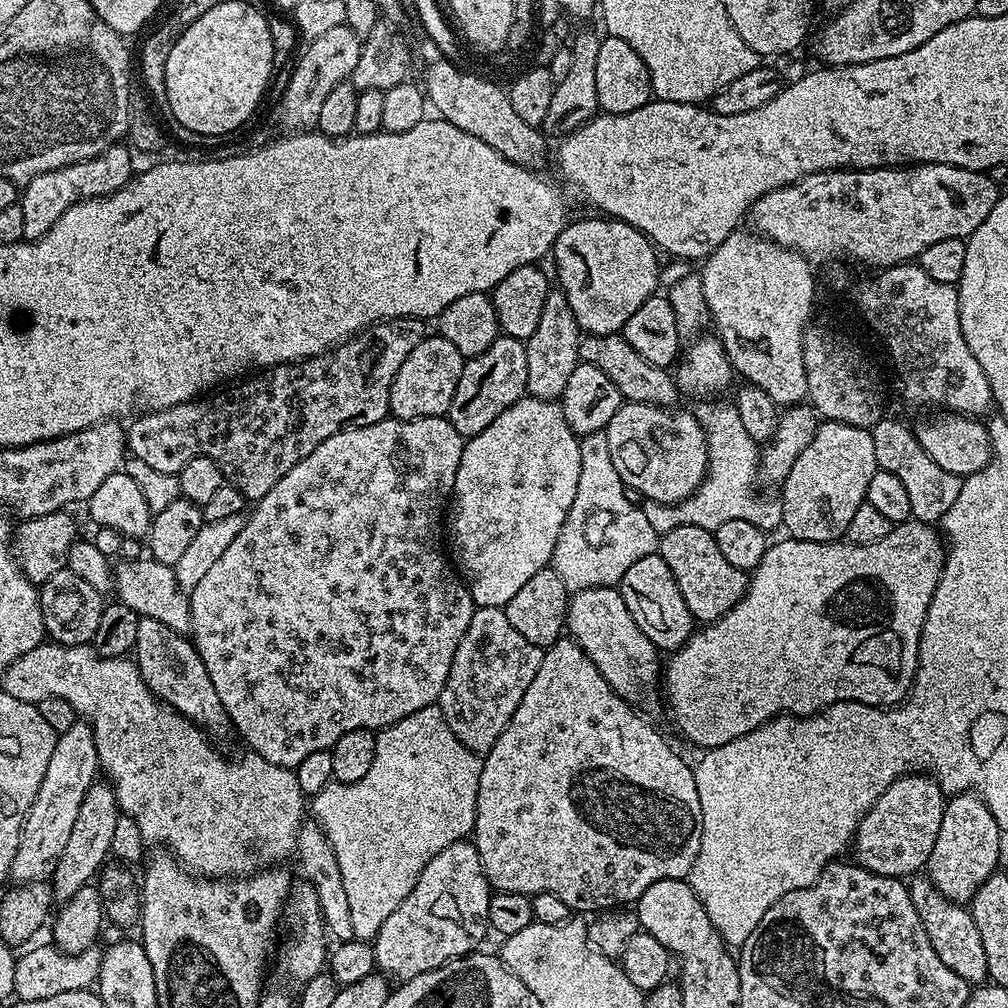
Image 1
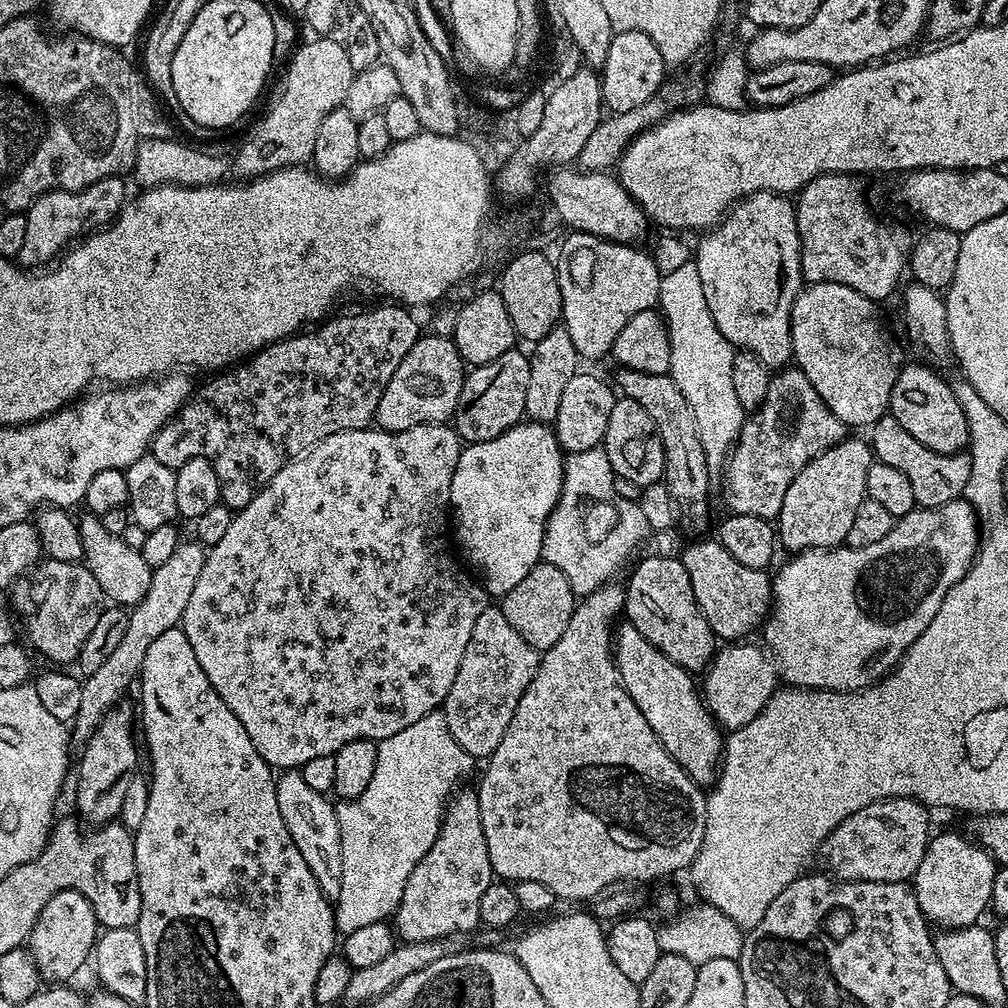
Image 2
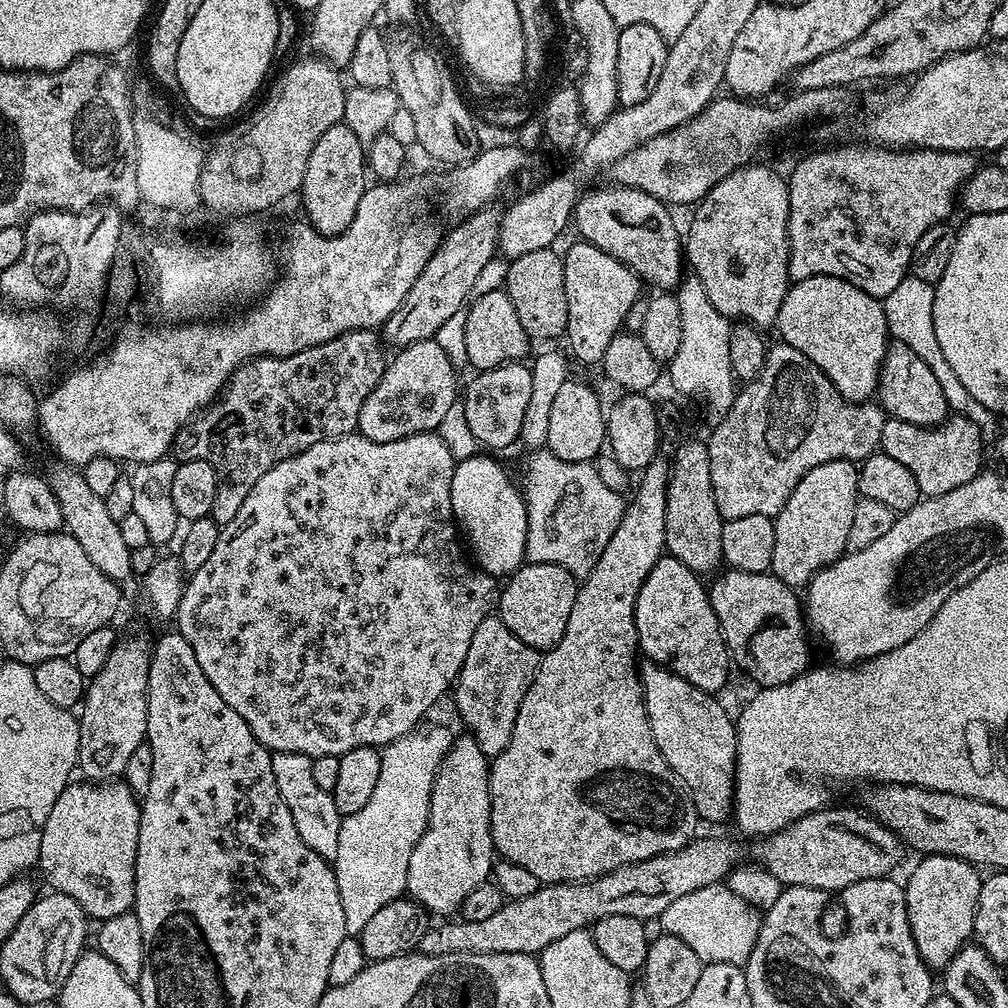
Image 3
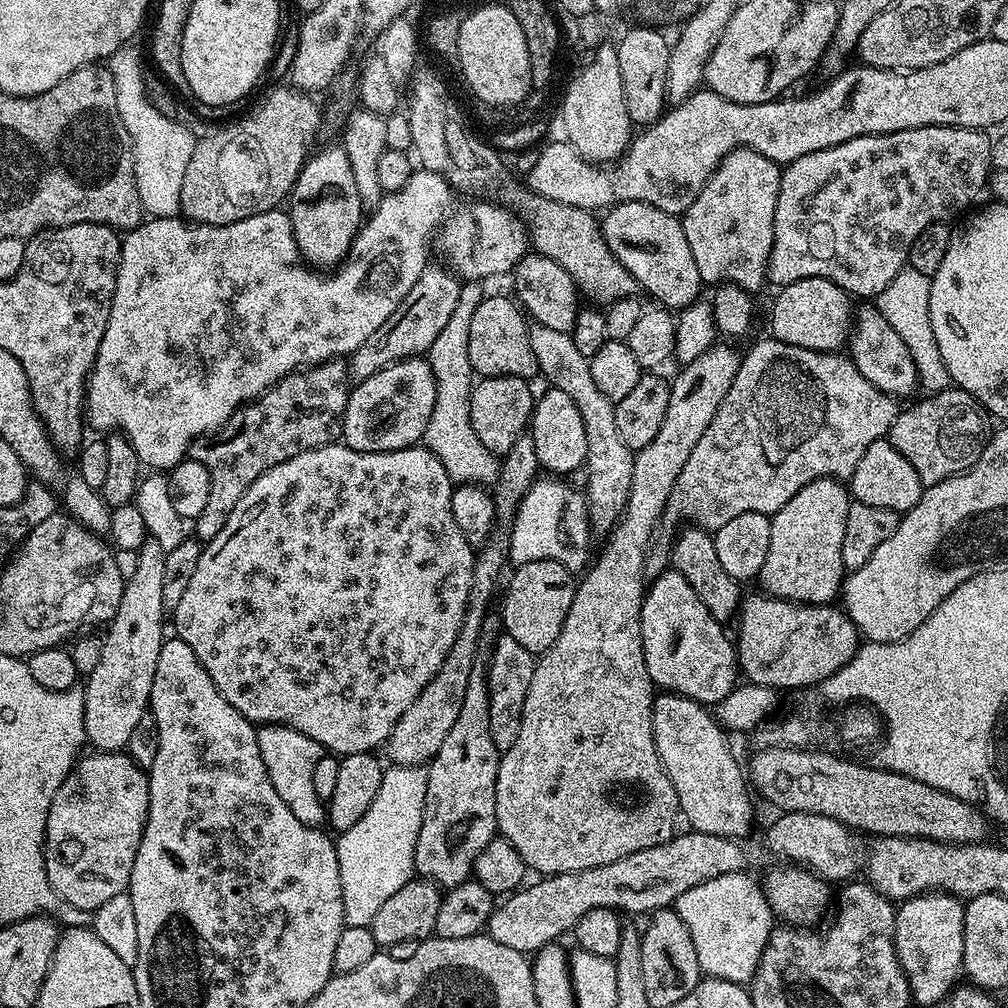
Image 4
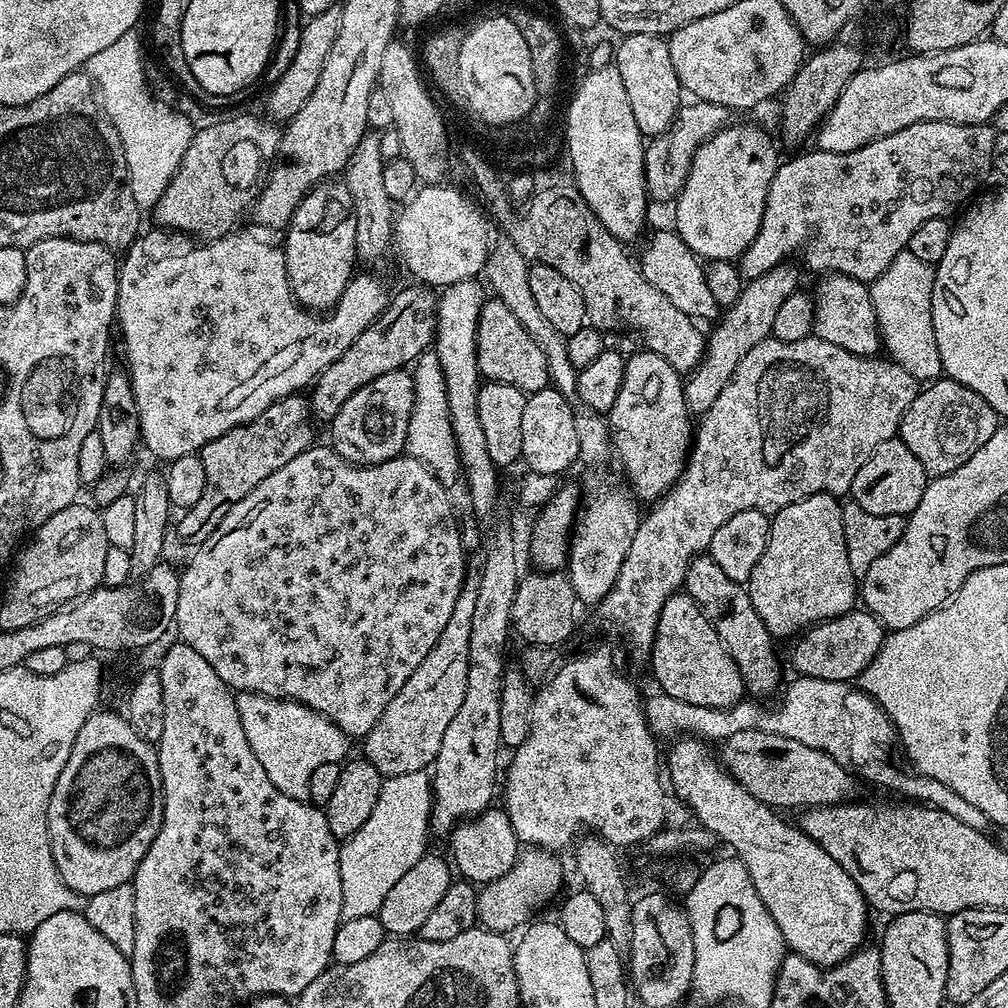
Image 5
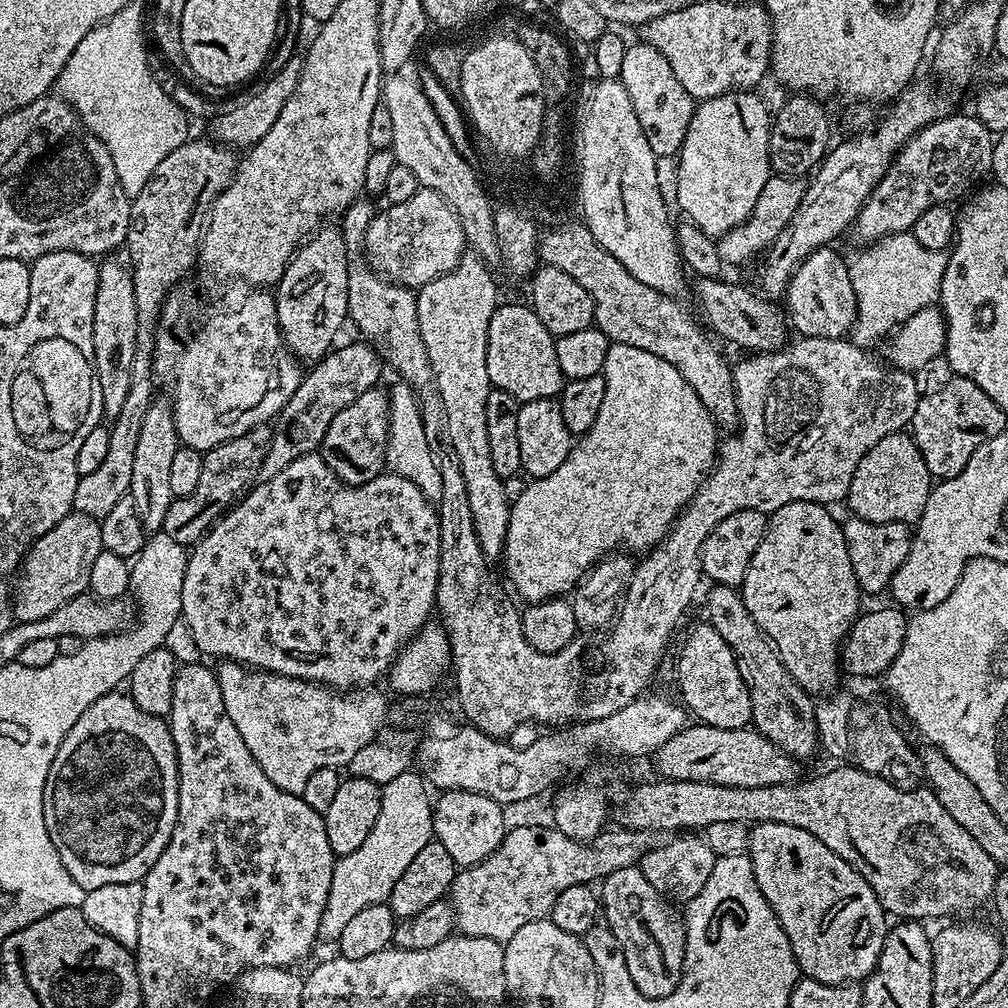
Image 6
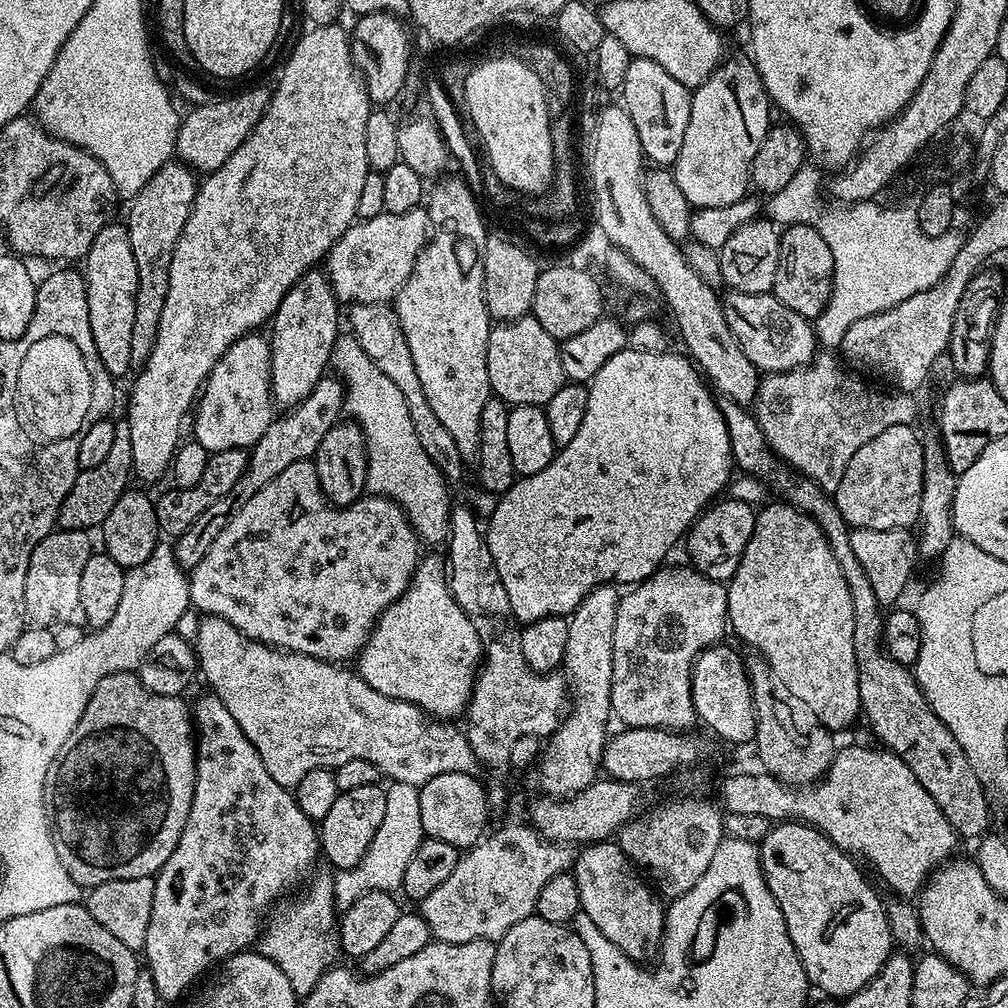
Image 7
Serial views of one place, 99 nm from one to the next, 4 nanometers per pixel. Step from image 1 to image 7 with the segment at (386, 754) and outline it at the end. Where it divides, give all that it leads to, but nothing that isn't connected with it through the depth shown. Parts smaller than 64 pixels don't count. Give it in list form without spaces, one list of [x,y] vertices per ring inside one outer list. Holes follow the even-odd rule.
[[[389,783],[386,788],[386,814],[382,818],[382,826],[378,826],[378,834],[374,834],[374,842],[370,842],[370,850],[366,850],[358,866],[335,873],[332,885],[337,909],[354,906],[357,898],[367,892],[392,892],[399,889],[404,882],[406,862],[410,862],[414,850],[418,850],[425,839],[420,789],[409,784]]]

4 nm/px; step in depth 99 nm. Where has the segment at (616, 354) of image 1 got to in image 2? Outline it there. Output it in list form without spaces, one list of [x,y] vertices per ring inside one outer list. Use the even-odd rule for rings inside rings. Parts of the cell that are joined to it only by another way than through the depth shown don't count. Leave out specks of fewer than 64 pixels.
[[[620,368],[617,373],[615,387],[627,399],[638,402],[646,414],[650,414],[656,433],[660,435],[664,451],[662,487],[671,494],[673,505],[684,511],[696,534],[703,533],[700,531],[708,524],[708,491],[712,488],[714,476],[708,470],[706,450],[702,450],[702,442],[698,442],[698,426],[694,426],[694,413],[690,411],[686,398],[682,398],[682,390],[674,386],[669,375],[642,374],[642,370],[629,368]]]

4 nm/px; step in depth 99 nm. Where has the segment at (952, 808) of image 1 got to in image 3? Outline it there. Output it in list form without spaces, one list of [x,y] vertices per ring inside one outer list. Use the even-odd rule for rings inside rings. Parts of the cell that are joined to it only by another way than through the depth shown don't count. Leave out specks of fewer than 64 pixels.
[[[925,855],[916,864],[916,869],[909,874],[904,884],[906,894],[906,914],[910,918],[910,930],[914,934],[914,944],[924,963],[933,970],[942,970],[954,958],[954,954],[969,941],[973,935],[974,918],[978,910],[978,894],[982,879],[977,865],[968,864],[953,856]]]

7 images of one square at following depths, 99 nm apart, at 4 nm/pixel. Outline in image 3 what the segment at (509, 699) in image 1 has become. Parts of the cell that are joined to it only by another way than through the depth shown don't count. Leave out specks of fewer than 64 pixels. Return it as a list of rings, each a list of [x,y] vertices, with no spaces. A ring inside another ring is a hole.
[[[493,614],[478,622],[474,638],[470,638],[470,650],[466,650],[466,662],[456,675],[456,712],[465,724],[467,735],[478,742],[478,750],[489,758],[495,758],[510,746],[510,734],[514,734],[514,722],[518,718],[518,706],[534,682],[534,674],[540,665],[541,653],[526,646],[522,638],[510,634],[506,622]]]

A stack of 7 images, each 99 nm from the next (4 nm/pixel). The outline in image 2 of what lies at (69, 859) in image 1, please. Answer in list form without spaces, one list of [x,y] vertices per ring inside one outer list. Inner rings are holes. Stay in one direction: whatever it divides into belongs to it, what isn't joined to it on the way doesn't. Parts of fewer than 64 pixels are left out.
[[[113,706],[104,713],[100,725],[92,731],[92,736],[87,744],[83,745],[80,756],[80,777],[76,780],[76,808],[80,811],[79,819],[88,826],[99,826],[109,823],[119,817],[122,810],[122,798],[126,798],[126,786],[128,777],[136,764],[136,740],[132,737],[132,720],[134,724],[134,712],[128,708]]]

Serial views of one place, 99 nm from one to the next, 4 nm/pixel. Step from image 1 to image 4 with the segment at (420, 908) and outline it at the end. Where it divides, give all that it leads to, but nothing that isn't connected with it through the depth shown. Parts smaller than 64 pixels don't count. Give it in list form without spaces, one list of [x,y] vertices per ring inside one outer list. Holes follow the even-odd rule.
[[[476,659],[474,670],[470,670],[470,682],[466,682],[466,698],[462,698],[462,710],[458,710],[458,718],[454,726],[450,726],[450,734],[438,746],[438,754],[427,765],[428,777],[426,778],[426,798],[424,799],[424,813],[422,814],[422,830],[418,830],[418,842],[414,846],[414,872],[417,877],[431,880],[437,886],[445,889],[453,888],[456,884],[461,884],[463,880],[469,879],[473,875],[472,867],[482,854],[482,850],[494,839],[497,839],[498,829],[496,826],[496,783],[498,782],[498,766],[502,753],[494,746],[494,734],[490,734],[490,694],[488,693],[488,669],[483,659]]]

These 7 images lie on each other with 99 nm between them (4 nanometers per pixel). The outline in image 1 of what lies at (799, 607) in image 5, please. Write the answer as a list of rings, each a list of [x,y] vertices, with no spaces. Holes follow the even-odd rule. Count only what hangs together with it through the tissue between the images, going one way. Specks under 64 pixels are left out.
[[[824,420],[817,427],[814,438],[810,438],[810,446],[798,454],[798,462],[790,466],[790,474],[786,474],[784,483],[779,489],[778,499],[784,515],[783,527],[789,528],[791,535],[798,540],[822,542],[830,544],[844,536],[846,526],[854,519],[858,506],[866,503],[866,486],[870,486],[870,478],[878,471],[874,458],[874,438],[871,431],[846,422]]]

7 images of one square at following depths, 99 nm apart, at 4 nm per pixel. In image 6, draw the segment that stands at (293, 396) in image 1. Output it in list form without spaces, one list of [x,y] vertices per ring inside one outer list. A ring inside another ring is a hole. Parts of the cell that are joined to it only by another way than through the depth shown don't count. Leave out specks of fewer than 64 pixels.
[[[260,424],[246,434],[238,434],[238,438],[230,438],[230,442],[222,442],[222,446],[214,446],[203,453],[198,487],[194,494],[173,499],[170,510],[166,510],[163,535],[185,546],[199,544],[213,524],[257,483],[266,450],[270,450],[272,434],[273,429],[268,424]]]

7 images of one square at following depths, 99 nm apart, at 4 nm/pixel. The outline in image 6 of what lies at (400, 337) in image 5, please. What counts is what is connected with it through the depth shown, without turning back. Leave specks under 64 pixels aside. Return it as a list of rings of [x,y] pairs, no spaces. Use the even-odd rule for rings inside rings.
[[[341,343],[333,347],[327,356],[323,356],[309,367],[312,368],[309,372],[307,369],[298,390],[290,394],[290,402],[286,402],[286,406],[275,421],[270,450],[266,450],[266,458],[260,467],[261,481],[274,478],[274,474],[282,474],[282,470],[286,470],[290,462],[313,455],[319,449],[322,438],[326,438],[326,430],[330,430],[330,422],[334,422],[336,415],[346,410],[346,406],[350,406],[350,402],[358,398],[358,394],[366,394],[366,390],[375,388],[381,383],[380,353],[371,343],[359,343],[344,345]]]

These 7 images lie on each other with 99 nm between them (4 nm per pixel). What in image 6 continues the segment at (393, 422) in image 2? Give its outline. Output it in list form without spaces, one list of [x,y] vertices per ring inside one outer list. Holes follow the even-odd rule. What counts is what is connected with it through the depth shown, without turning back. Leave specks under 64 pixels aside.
[[[377,386],[366,390],[366,394],[358,394],[358,398],[354,398],[354,402],[330,422],[330,430],[326,430],[326,438],[322,438],[318,455],[343,484],[362,486],[385,471],[390,435],[390,396],[382,389]]]

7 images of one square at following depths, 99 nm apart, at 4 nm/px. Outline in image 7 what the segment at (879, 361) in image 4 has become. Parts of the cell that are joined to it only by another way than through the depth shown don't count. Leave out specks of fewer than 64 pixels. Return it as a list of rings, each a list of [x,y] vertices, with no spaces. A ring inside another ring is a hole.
[[[792,222],[789,228],[780,232],[781,252],[778,258],[777,273],[774,277],[772,295],[782,302],[782,306],[790,306],[794,314],[802,314],[807,320],[815,321],[818,314],[828,305],[828,299],[832,293],[832,279],[834,278],[834,254],[830,254],[830,246],[822,239],[822,234],[814,230],[809,224],[803,222]]]

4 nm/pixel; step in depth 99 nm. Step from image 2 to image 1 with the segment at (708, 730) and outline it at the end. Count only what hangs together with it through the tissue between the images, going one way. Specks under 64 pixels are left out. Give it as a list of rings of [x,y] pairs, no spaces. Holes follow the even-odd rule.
[[[619,587],[591,588],[571,593],[566,632],[598,666],[598,674],[623,700],[637,702],[652,696],[662,684],[662,652],[634,622]]]

